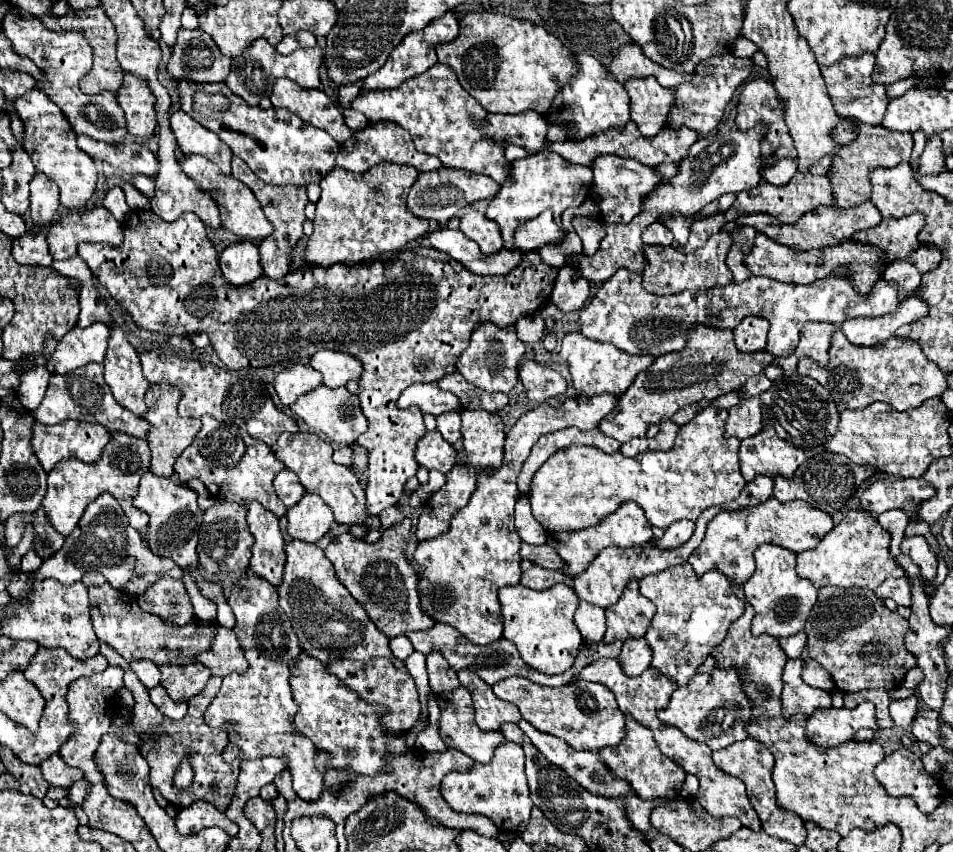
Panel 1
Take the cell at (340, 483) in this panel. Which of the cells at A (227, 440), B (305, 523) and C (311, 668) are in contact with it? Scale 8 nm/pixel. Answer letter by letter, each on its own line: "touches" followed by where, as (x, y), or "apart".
A: touches (277, 457)
B: touches (323, 502)
C: apart

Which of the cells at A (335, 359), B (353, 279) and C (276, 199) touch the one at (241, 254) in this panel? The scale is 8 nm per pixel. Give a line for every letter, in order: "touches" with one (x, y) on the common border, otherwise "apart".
A: apart
B: touches (228, 281)
C: touches (259, 259)

